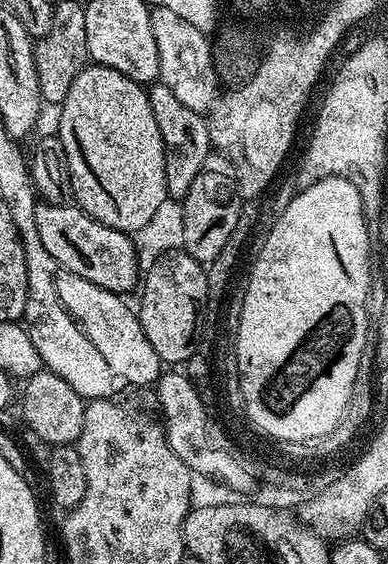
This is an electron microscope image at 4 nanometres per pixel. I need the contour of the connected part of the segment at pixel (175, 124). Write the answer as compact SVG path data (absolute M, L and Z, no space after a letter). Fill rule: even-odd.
M154 84L148 90L152 114L160 124L160 136L166 145L166 192L171 199L185 198L188 188L196 180L207 165L206 157L212 153L209 121L199 111L180 104L180 99L172 92L172 88Z

